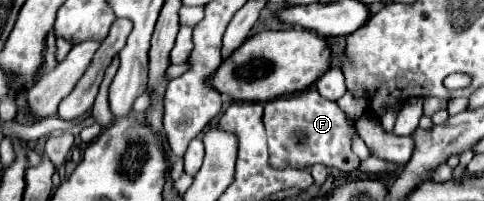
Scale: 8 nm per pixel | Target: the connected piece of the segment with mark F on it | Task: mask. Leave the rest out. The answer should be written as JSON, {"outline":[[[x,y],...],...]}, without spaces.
{"outline":[[[315,86],[267,102],[263,124],[267,128],[271,166],[311,168],[313,164],[325,164],[327,168],[349,174],[361,164],[361,160],[351,152],[351,140],[357,136],[355,124],[349,122],[337,102],[323,98]]]}

